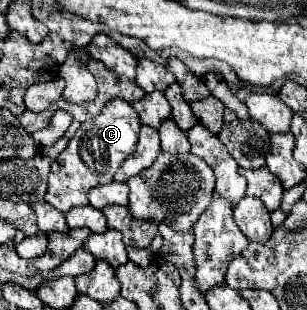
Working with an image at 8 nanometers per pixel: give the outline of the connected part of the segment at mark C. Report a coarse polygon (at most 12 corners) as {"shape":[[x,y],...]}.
{"shape":[[132,104],[104,106],[52,162],[46,202],[88,204],[136,150]]}

